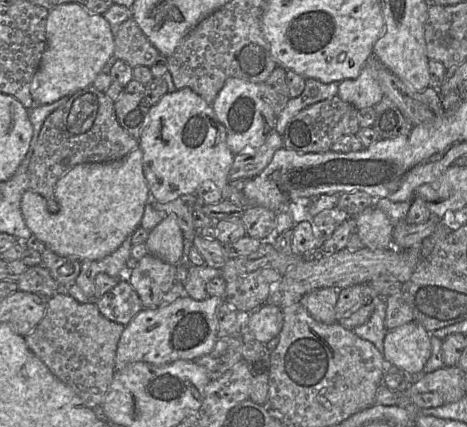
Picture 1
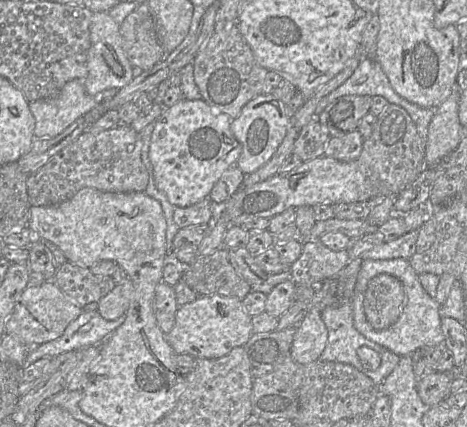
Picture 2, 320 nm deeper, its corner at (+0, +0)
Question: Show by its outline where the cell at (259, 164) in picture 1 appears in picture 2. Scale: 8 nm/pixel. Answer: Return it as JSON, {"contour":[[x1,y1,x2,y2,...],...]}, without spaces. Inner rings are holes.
{"contour":[[314,114,314,119,300,131,294,144,293,154,296,154,303,162,321,157,325,155,325,150,330,138,326,126,322,125,318,121,318,117]]}

